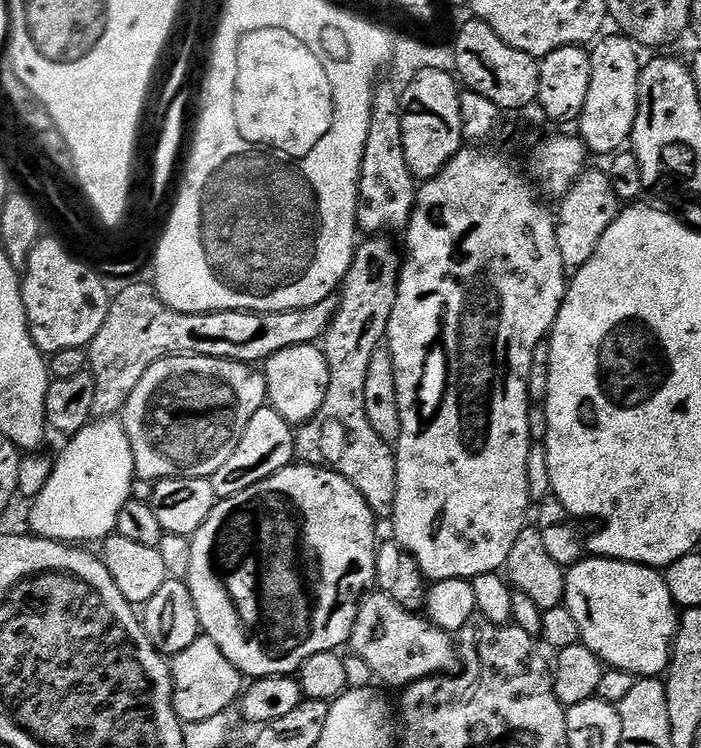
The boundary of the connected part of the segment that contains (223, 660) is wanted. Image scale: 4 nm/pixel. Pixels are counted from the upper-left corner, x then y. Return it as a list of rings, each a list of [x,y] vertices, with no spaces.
[[[201,635],[186,650],[182,650],[177,656],[171,657],[172,669],[172,705],[176,711],[176,717],[184,724],[190,722],[203,722],[206,718],[214,718],[214,714],[225,714],[228,707],[235,705],[242,695],[242,677],[240,671],[218,650],[216,643],[206,635]]]

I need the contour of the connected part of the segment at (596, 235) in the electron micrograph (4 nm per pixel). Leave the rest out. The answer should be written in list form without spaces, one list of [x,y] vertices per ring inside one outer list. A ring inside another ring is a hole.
[[[585,170],[570,186],[570,190],[559,201],[560,212],[556,216],[558,250],[562,250],[562,266],[565,272],[575,274],[590,262],[602,234],[616,221],[622,211],[622,202],[610,186],[607,171],[592,172]]]

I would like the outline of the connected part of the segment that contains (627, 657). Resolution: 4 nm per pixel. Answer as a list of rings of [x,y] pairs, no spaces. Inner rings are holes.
[[[589,555],[567,569],[563,607],[568,608],[570,614],[574,614],[574,622],[578,622],[580,643],[585,644],[608,668],[626,670],[637,678],[660,678],[667,673],[668,665],[672,663],[678,609],[670,598],[663,571],[648,568],[645,564]]]

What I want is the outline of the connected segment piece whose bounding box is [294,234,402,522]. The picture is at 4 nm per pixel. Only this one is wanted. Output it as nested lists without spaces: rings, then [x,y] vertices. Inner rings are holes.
[[[372,234],[361,239],[356,246],[350,270],[344,276],[344,282],[338,292],[340,308],[328,333],[324,336],[322,347],[324,357],[330,366],[330,390],[326,390],[326,402],[322,402],[322,410],[314,414],[307,424],[295,429],[296,456],[301,461],[317,466],[331,468],[342,478],[346,478],[362,498],[370,506],[373,516],[381,521],[391,521],[394,514],[394,498],[398,494],[398,474],[396,473],[396,453],[393,445],[384,440],[370,426],[370,418],[366,418],[366,370],[370,370],[370,358],[374,358],[378,345],[387,337],[390,314],[394,310],[394,302],[400,285],[401,253],[396,253],[396,244],[391,235]]]

